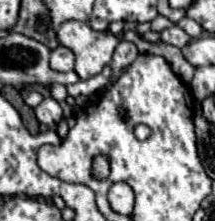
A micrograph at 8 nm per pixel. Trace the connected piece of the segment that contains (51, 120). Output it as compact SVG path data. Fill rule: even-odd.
M45 97L45 99L35 107L35 115L37 115L39 123L55 129L57 123L63 119L63 109L61 109L61 105L59 105L53 97Z

